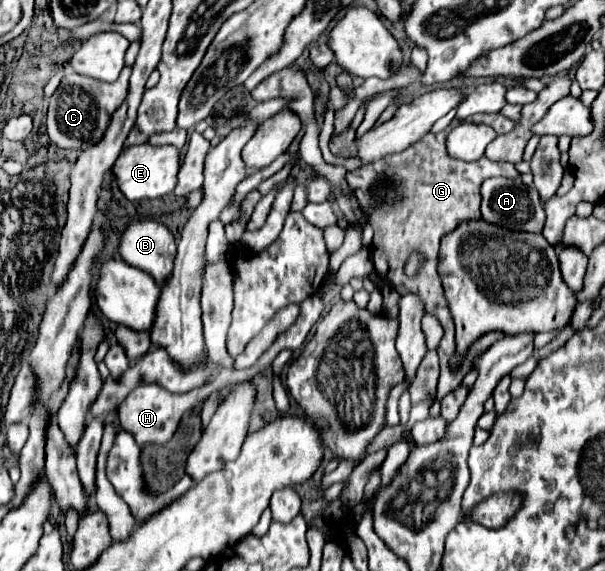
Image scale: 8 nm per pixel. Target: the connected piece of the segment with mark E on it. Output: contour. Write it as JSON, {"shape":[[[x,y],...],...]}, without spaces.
{"shape":[[[150,143],[132,145],[122,149],[120,157],[112,165],[112,173],[116,177],[116,185],[124,199],[128,201],[142,201],[142,199],[156,199],[162,195],[168,195],[176,187],[176,175],[180,169],[180,151],[172,145],[154,147]]]}

